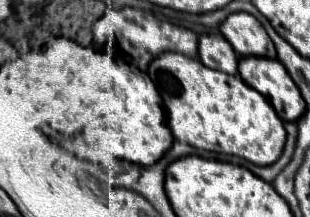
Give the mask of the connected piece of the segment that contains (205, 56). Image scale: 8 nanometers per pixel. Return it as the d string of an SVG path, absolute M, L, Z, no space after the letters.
M202 35L198 43L198 59L210 69L236 75L238 55L222 35Z

